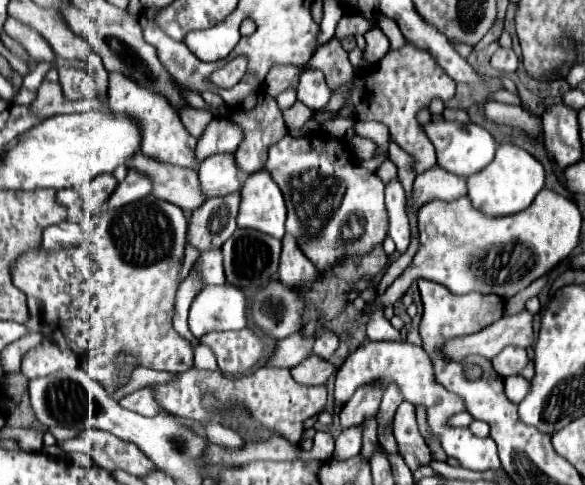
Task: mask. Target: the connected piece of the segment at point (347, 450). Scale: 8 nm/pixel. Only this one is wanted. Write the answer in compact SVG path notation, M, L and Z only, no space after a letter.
M362 427L344 429L336 439L334 459L350 459L356 453L360 453L360 447L362 447Z

